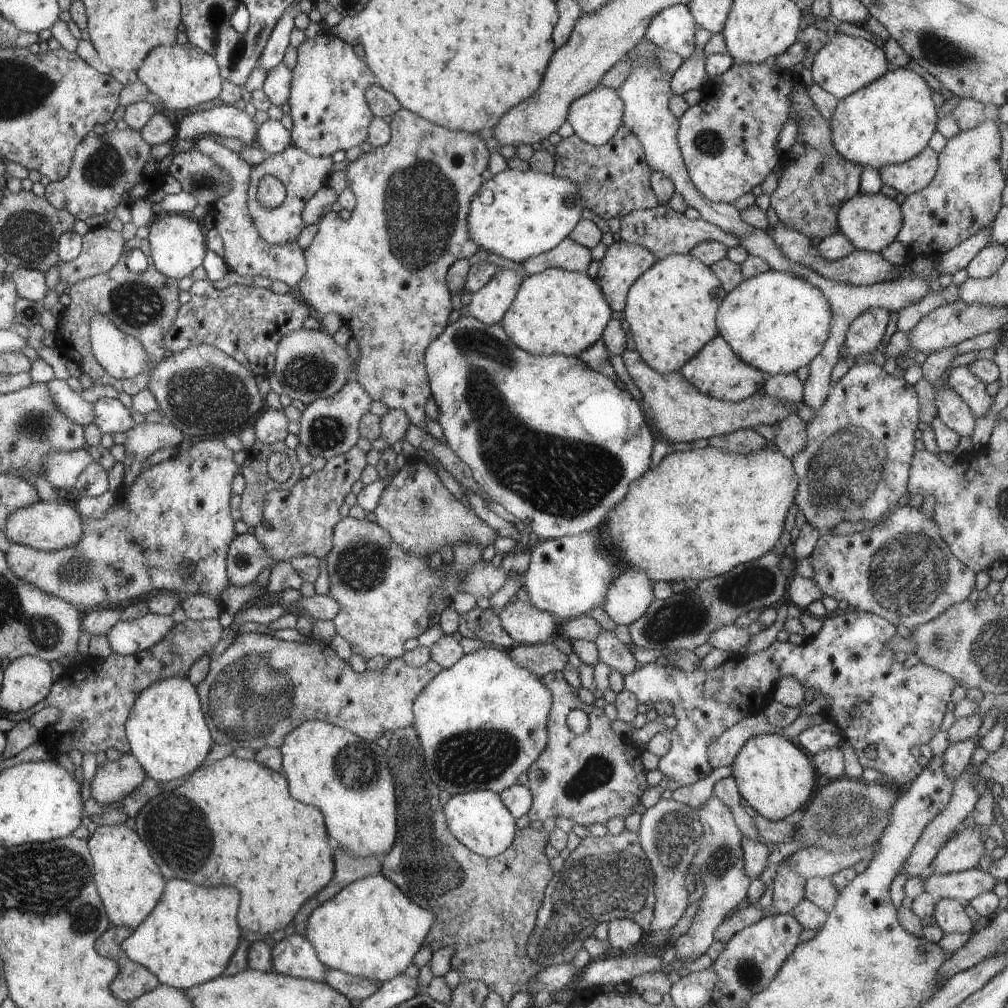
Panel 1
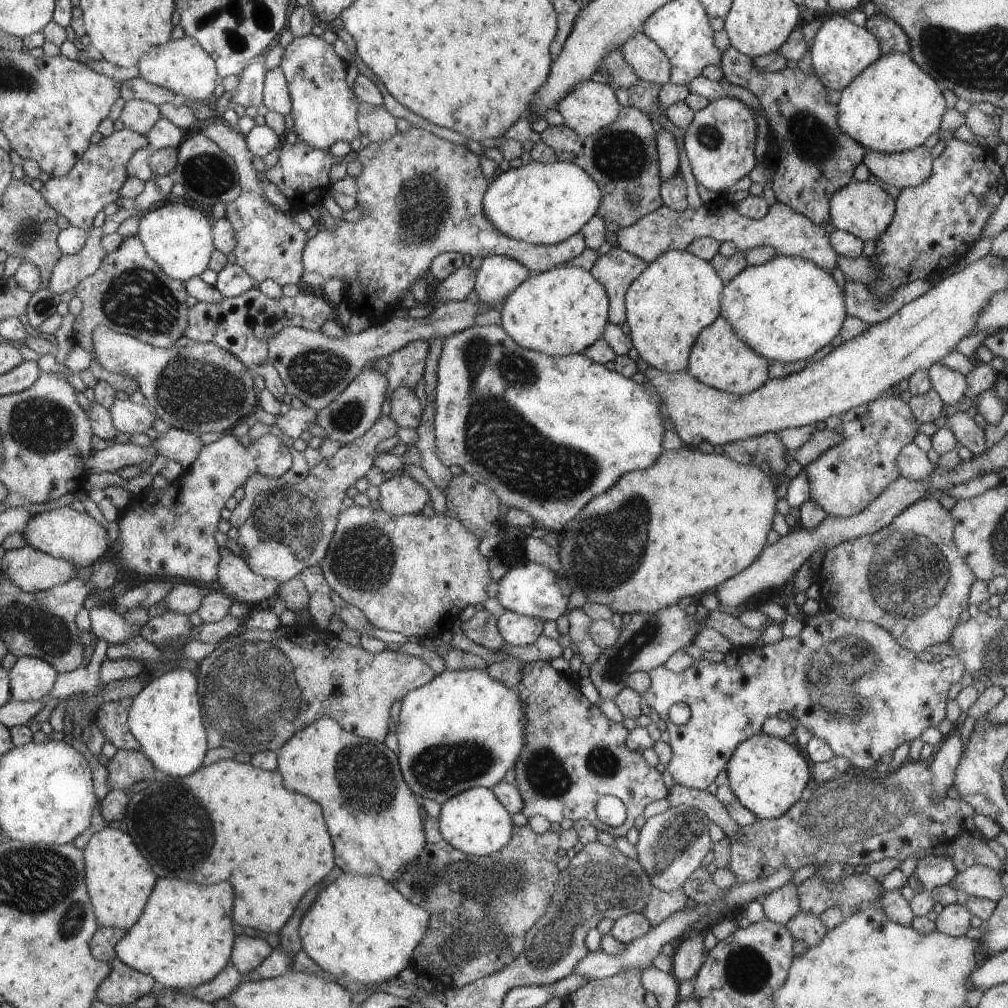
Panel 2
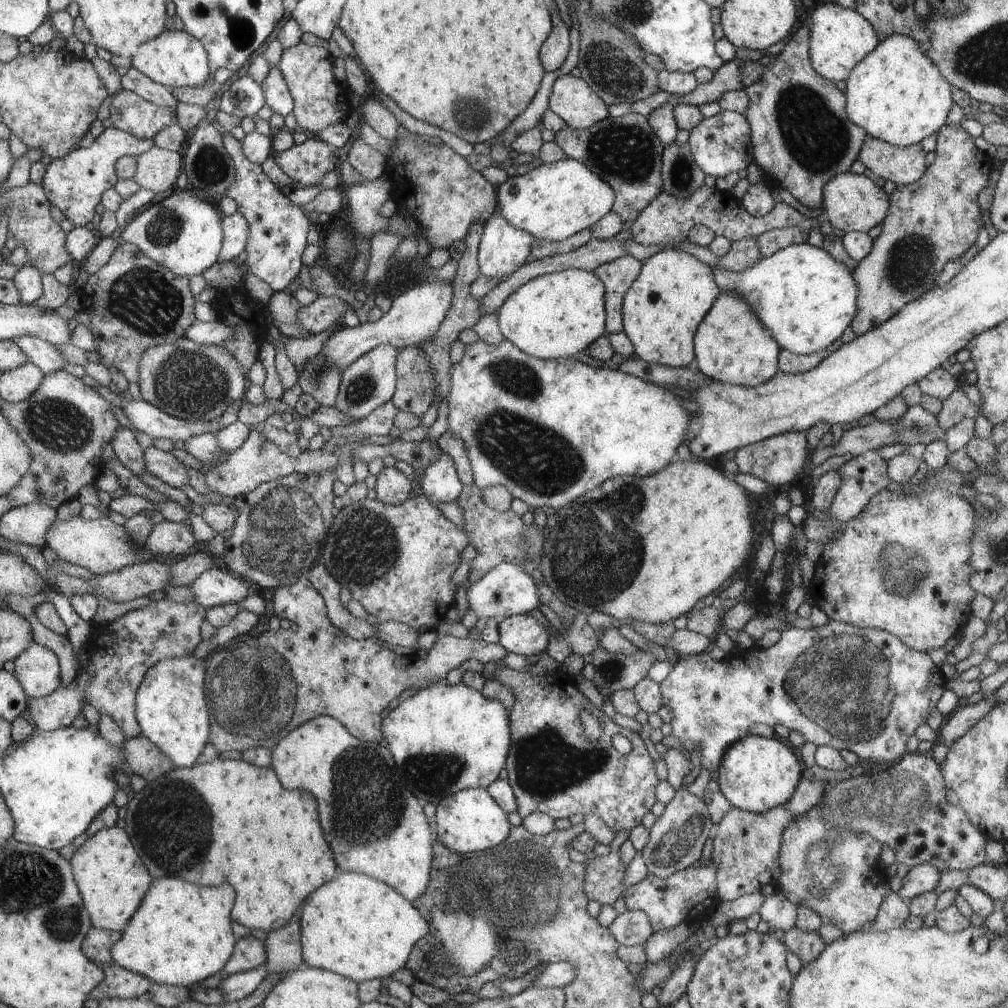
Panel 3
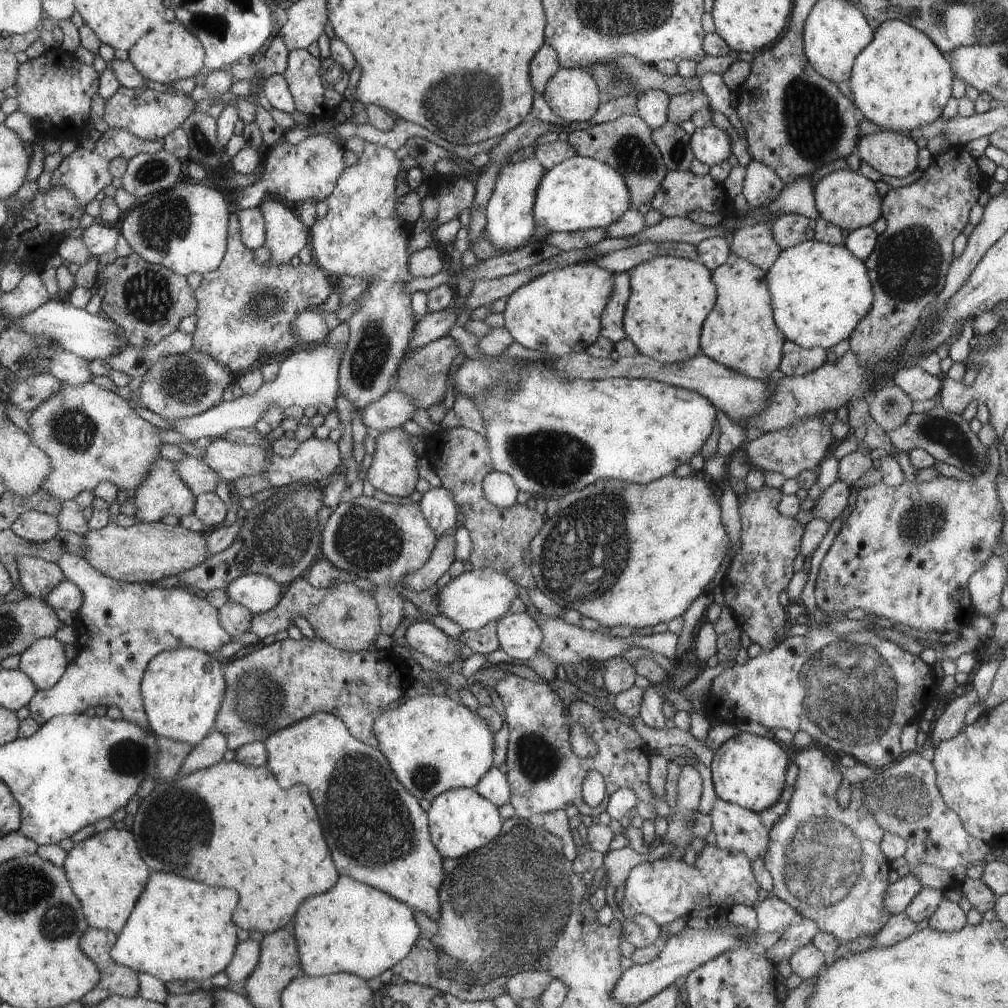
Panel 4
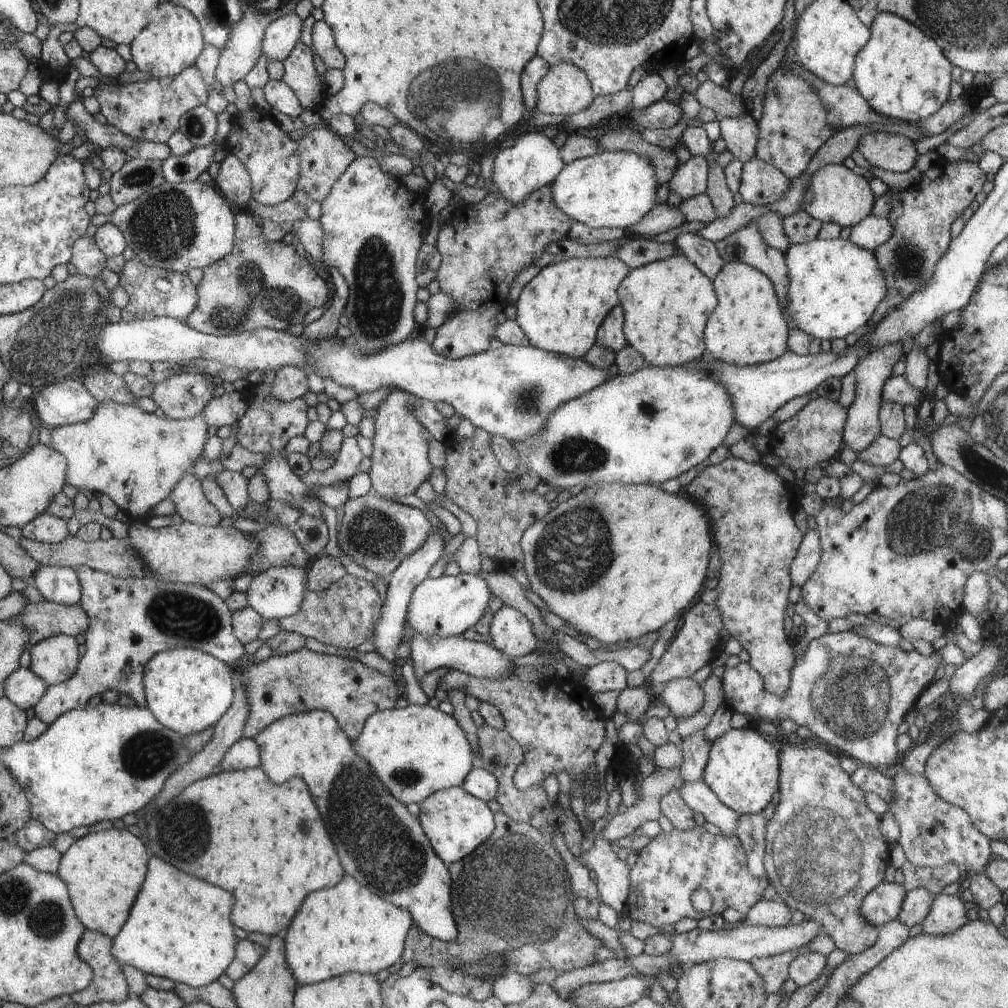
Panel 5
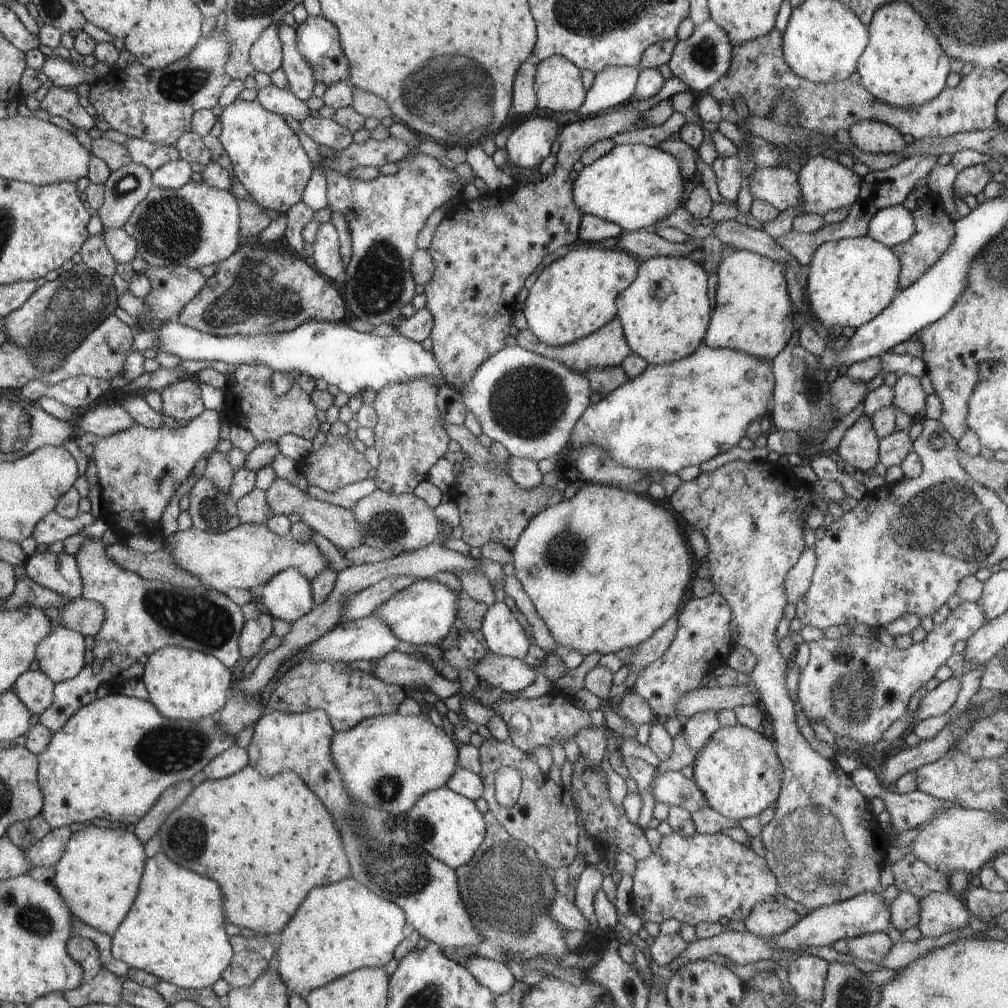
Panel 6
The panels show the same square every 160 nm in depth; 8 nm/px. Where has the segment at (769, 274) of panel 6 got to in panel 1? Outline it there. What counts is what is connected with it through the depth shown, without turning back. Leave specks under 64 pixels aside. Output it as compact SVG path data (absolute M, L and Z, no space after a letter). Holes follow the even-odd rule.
M722 335L715 336L694 359L690 359L679 370L691 381L700 392L716 397L718 400L738 403L741 400L748 399L756 395L758 389L765 386L767 374L758 368L748 364L731 347Z

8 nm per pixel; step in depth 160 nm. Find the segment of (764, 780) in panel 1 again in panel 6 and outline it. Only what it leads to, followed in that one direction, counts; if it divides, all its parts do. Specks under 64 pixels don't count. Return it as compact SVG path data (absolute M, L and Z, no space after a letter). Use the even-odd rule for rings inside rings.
M736 725L722 727L695 754L693 779L706 796L707 806L722 816L739 822L757 816L777 802L783 786L784 767L774 744L758 731Z

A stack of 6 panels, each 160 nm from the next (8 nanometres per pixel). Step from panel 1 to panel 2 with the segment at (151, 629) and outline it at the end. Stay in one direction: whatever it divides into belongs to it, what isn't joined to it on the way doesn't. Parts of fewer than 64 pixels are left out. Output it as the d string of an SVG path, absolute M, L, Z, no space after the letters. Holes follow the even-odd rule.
M92 607L89 610L91 630L97 638L103 638L108 644L120 644L126 638L139 634L143 626L131 626L108 607Z

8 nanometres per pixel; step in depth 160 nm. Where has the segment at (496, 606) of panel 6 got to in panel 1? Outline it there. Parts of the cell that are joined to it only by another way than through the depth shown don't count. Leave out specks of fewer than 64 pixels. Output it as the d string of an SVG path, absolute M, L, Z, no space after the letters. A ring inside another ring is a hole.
M516 599L516 602L505 604L501 610L498 611L501 620L501 625L504 630L515 640L518 645L534 645L547 643L554 638L558 633L558 620L554 614L539 610L530 602L522 602Z

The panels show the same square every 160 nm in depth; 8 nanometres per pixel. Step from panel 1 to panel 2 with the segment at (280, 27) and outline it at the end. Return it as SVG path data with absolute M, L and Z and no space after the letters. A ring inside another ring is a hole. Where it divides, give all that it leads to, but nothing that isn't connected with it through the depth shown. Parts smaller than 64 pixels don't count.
M264 52L261 57L257 57L256 64L252 63L247 71L245 70L242 75L238 76L237 89L226 97L229 108L236 108L236 106L258 108L263 103L264 81L268 72L263 61L266 55L267 53Z

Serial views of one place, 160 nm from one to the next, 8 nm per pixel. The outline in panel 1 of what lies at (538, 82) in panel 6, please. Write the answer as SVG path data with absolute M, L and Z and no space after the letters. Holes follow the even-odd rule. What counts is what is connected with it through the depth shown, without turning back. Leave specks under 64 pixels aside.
M602 84L571 104L567 120L580 140L605 145L622 126L625 110L619 93Z

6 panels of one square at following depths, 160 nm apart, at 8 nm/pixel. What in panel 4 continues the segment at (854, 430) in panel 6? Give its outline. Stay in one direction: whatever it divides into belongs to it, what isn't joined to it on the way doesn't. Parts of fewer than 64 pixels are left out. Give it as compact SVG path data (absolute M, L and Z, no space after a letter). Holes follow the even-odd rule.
M954 146L948 152L933 156L932 163L922 177L904 188L892 188L884 196L883 218L886 230L878 236L876 248L868 256L868 272L872 272L872 284L876 284L876 308L864 316L864 324L848 338L850 349L866 364L872 360L894 360L900 354L900 346L908 340L918 324L923 311L936 300L943 290L950 264L954 261L953 243L969 222L969 214L980 194L987 186L988 178L980 170L977 158L962 146Z

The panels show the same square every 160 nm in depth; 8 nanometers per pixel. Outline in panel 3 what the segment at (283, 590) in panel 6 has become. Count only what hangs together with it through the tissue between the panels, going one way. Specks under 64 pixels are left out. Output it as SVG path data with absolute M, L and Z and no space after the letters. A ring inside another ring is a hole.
M221 565L204 570L190 584L194 602L204 608L242 602L246 596L256 592L256 587L236 574L222 569Z

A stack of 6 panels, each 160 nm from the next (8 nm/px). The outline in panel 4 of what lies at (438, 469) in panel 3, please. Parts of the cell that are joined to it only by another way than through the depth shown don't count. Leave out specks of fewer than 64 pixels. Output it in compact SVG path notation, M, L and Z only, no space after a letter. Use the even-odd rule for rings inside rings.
M442 484L430 488L428 492L422 494L419 506L438 539L444 535L455 534L460 516L456 514L457 505L452 500L452 492L448 488L444 488Z

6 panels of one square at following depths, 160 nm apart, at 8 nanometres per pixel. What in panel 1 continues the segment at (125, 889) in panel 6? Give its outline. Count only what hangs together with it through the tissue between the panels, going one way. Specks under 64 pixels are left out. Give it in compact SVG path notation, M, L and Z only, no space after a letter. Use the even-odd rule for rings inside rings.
M126 823L116 825L102 825L93 828L87 843L91 849L91 856L94 860L95 884L99 895L108 912L108 918L112 927L125 926L134 930L155 910L156 903L162 898L164 892L164 877L159 866L154 862L148 847L138 833L128 828Z

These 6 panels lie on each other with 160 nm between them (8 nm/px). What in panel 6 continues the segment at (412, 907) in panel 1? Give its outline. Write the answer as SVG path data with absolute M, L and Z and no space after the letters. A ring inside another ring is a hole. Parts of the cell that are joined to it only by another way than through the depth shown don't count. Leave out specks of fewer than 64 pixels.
M353 877L342 879L324 887L316 887L303 900L300 912L281 932L282 943L278 950L279 975L290 993L308 996L313 990L326 986L334 979L350 974L362 967L383 967L394 958L396 947L406 938L406 913L392 901L380 897Z

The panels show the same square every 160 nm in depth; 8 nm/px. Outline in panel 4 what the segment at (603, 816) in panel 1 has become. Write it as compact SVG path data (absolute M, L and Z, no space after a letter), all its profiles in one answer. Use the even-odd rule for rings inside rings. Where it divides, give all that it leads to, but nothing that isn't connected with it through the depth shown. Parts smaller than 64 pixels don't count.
M518 675L508 676L500 682L498 694L504 705L504 720L509 728L509 743L505 761L506 776L511 786L509 802L515 808L515 816L529 819L533 814L564 810L568 803L575 805L580 815L596 817L607 809L610 796L620 788L630 788L636 794L637 816L656 820L646 741L636 728L620 724L609 715L590 706L584 700L562 700L550 682L536 683ZM574 724L583 727L598 747L593 757L582 758L572 750L570 730ZM588 772L600 772L604 776L604 802L596 807L587 806L582 797L582 784Z

